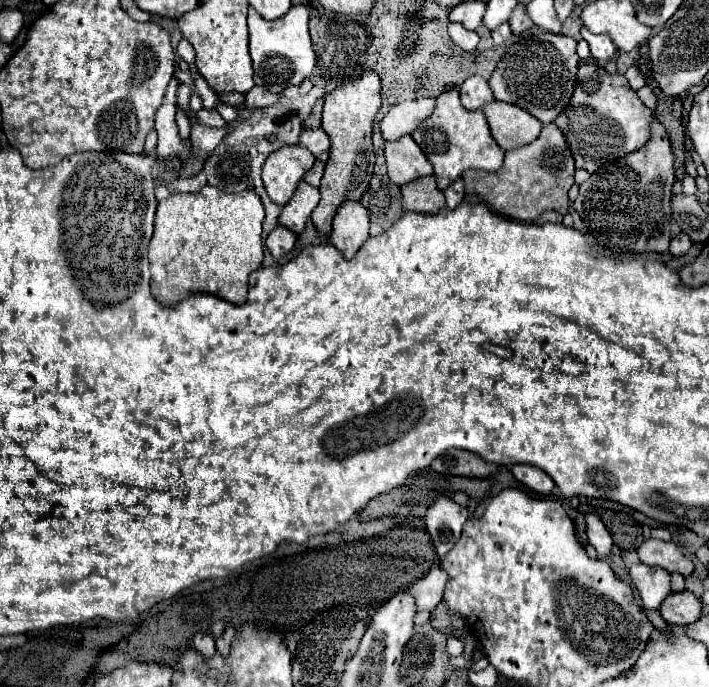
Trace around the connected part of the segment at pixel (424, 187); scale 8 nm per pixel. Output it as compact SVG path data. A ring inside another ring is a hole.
M423 176L401 186L401 196L405 210L437 214L445 208L445 196L435 184L435 176Z

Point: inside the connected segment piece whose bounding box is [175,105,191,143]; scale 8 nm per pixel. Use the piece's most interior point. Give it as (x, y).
(182, 120)

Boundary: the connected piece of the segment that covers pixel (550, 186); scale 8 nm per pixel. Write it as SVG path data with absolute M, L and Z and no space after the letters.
M555 124L543 126L537 140L523 148L507 150L505 162L497 172L485 170L467 170L461 178L465 178L465 192L479 194L497 214L515 218L521 222L531 222L539 218L545 210L555 210L567 214L569 198L567 192L573 186L573 156L567 148L565 136Z

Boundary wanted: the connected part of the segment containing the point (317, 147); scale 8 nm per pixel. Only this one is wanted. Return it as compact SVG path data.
M319 128L319 130L303 130L299 144L305 146L309 152L319 156L321 152L329 150L329 136Z

